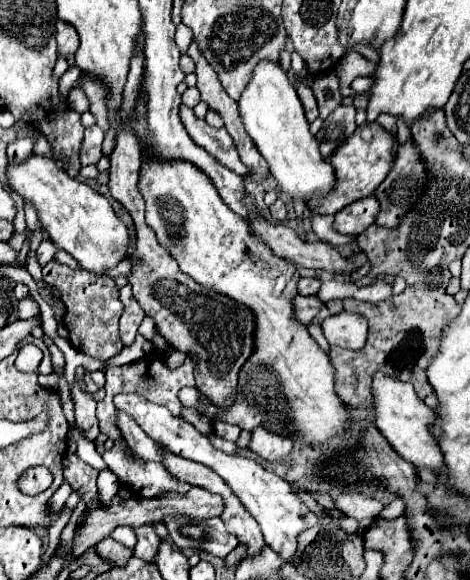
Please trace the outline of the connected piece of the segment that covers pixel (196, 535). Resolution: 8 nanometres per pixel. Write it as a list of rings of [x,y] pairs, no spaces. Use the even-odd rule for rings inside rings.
[[[168,515],[164,525],[168,527],[168,537],[174,541],[174,545],[182,549],[192,547],[196,551],[206,551],[224,559],[238,545],[236,537],[228,537],[220,517],[188,519],[184,515]]]

